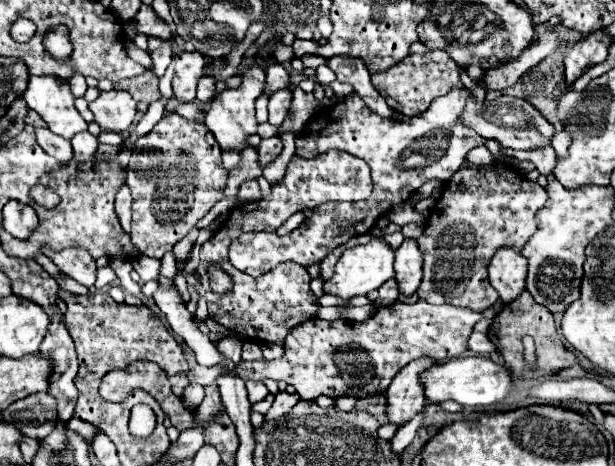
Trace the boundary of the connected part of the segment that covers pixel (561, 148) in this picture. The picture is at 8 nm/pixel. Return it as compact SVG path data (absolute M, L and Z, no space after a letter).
M562 130L562 132L558 132L558 134L554 134L552 138L550 138L550 146L556 150L556 154L558 156L566 156L568 154L568 146L570 146L570 138L568 138L568 134L566 134L566 130Z

